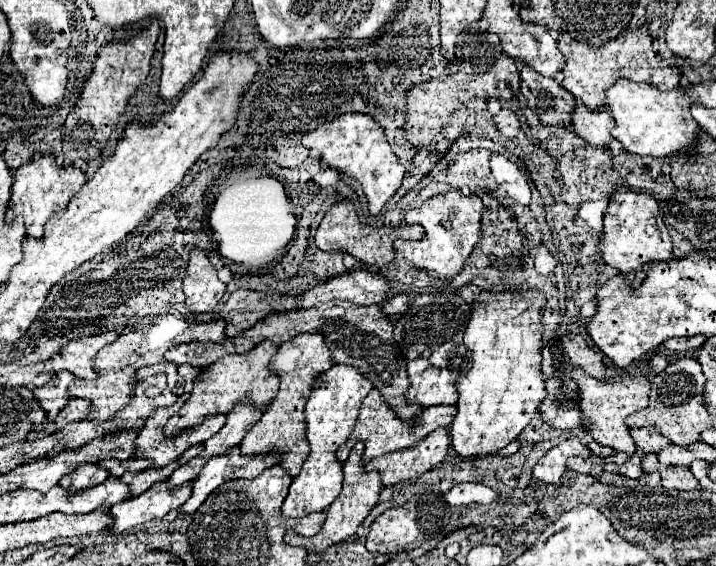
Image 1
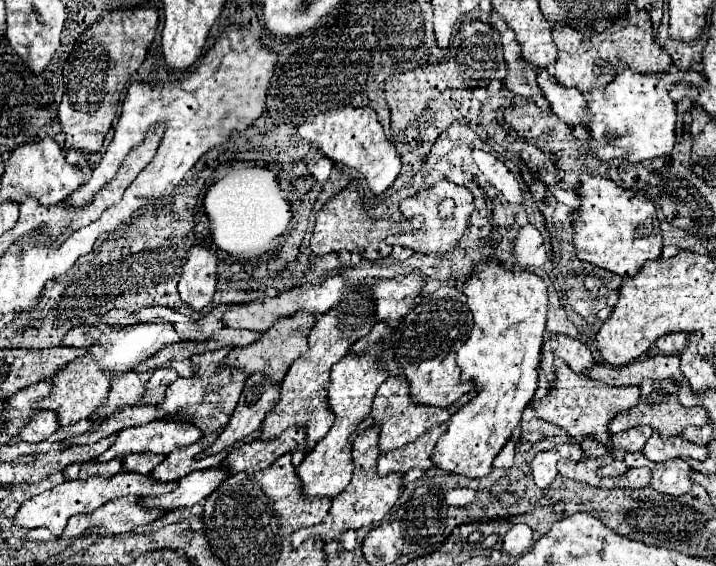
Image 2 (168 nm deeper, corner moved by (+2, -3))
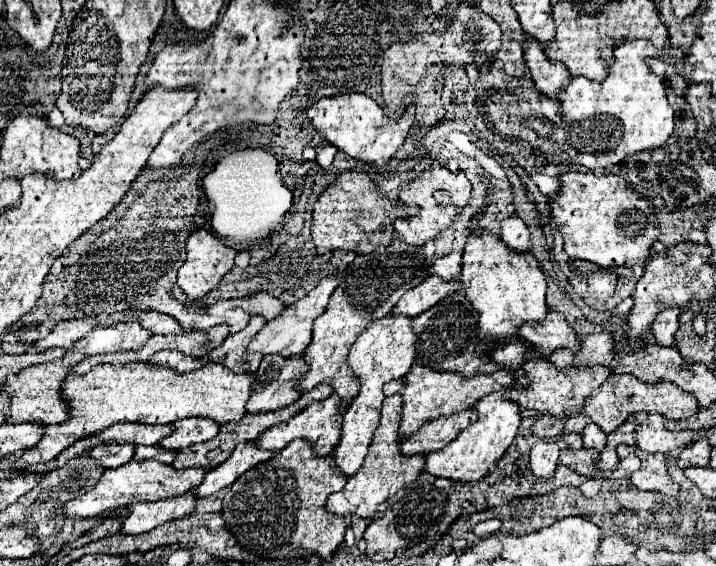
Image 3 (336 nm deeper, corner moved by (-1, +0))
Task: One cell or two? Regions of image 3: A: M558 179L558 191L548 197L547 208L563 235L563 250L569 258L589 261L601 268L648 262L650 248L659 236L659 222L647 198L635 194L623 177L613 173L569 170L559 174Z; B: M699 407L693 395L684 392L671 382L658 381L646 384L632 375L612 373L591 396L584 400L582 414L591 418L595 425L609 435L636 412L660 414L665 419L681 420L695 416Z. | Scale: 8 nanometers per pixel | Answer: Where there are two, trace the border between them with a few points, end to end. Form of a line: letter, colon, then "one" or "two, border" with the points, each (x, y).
A: one
B: one

